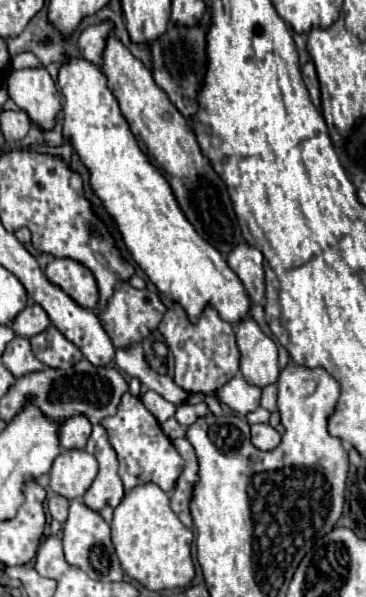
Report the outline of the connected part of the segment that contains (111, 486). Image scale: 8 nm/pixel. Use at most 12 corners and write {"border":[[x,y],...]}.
{"border":[[94,426],[86,450],[100,464],[84,494],[86,506],[116,508],[124,498],[116,452],[104,426]]}

